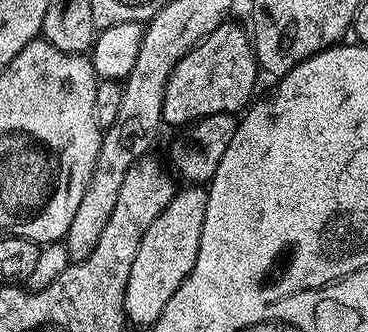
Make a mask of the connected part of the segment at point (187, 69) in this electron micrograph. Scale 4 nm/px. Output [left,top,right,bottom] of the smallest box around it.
[163,19,261,127]

